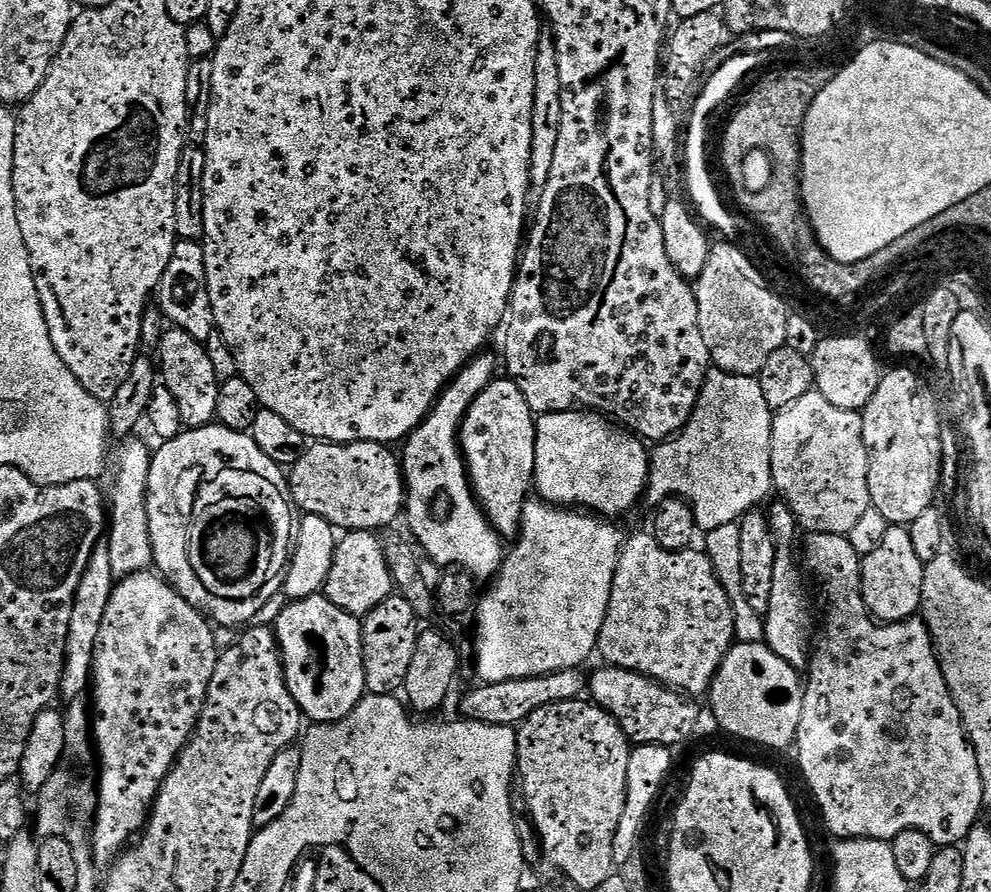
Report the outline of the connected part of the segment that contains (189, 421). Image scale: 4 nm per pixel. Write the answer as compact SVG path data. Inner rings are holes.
M172 326L169 329L160 344L160 360L158 358L163 383L178 403L183 425L188 428L207 427L217 417L222 381L214 370L214 362L210 360L207 347L201 341L195 340L181 328Z

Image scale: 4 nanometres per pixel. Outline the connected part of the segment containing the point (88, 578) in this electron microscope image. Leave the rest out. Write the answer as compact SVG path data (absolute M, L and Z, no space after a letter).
M104 546L97 547L78 588L76 605L72 611L68 650L64 660L64 674L60 683L59 695L61 697L65 696L68 700L76 700L87 688L89 691L96 646L100 639L102 618L106 614L106 606L112 597L113 587L114 573L112 571L112 558L109 549Z

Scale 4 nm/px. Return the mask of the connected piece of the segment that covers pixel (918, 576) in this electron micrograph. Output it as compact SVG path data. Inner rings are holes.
M904 526L887 529L884 541L862 560L864 597L869 613L880 622L903 622L917 615L924 600L924 564L913 533Z

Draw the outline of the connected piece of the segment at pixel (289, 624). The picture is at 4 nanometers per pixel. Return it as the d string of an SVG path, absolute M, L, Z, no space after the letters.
M317 594L315 596L308 596L304 600L292 600L289 603L289 608L285 610L280 616L280 621L275 622L274 628L276 632L282 630L287 634L288 644L282 652L282 667L284 670L284 678L288 685L288 693L296 701L299 711L305 712L310 719L314 720L317 725L331 726L337 722L343 721L345 718L352 715L357 708L360 707L362 701L365 699L366 693L360 689L360 672L364 669L364 644L356 644L356 632L362 627L362 624L352 624L352 613L348 612L345 616L340 616L340 605L335 599L327 600L324 594Z

